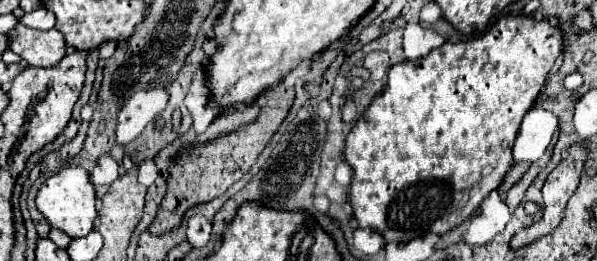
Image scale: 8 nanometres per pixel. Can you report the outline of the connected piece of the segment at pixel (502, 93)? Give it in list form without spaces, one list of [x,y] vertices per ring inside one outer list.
[[[501,16],[479,38],[465,40],[465,42],[445,42],[443,46],[431,50],[425,58],[419,58],[419,60],[413,60],[413,62],[401,62],[401,64],[391,66],[391,70],[387,74],[385,90],[381,94],[377,94],[373,98],[373,102],[369,104],[369,108],[359,116],[359,120],[355,122],[351,132],[347,134],[345,148],[343,148],[343,158],[353,170],[351,188],[349,188],[349,202],[351,202],[351,208],[353,208],[353,218],[357,220],[357,228],[371,228],[371,230],[379,232],[385,238],[387,244],[391,244],[391,242],[405,244],[405,242],[409,242],[409,240],[413,240],[417,236],[427,236],[427,234],[415,234],[415,232],[429,232],[429,234],[443,236],[451,228],[463,224],[479,208],[481,200],[491,190],[499,188],[499,184],[503,182],[503,178],[505,178],[505,174],[509,170],[509,164],[513,162],[511,148],[513,148],[513,142],[517,138],[521,120],[529,112],[533,102],[537,100],[539,90],[545,84],[551,66],[555,64],[557,56],[561,54],[561,40],[563,40],[561,30],[551,26],[547,20],[535,20],[531,16]]]

